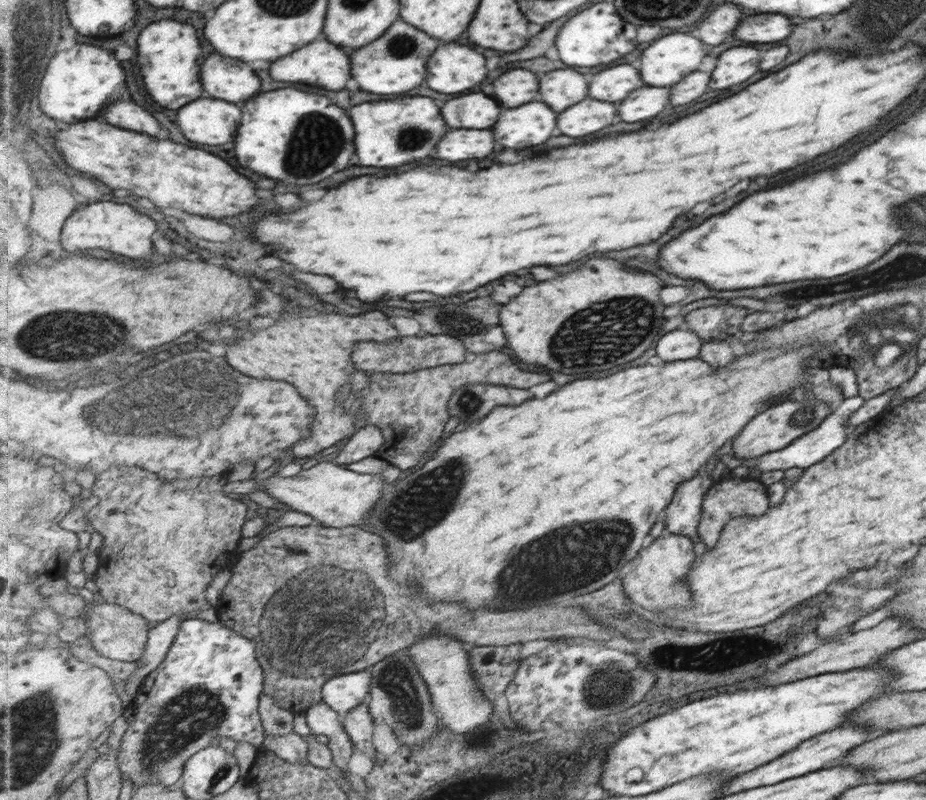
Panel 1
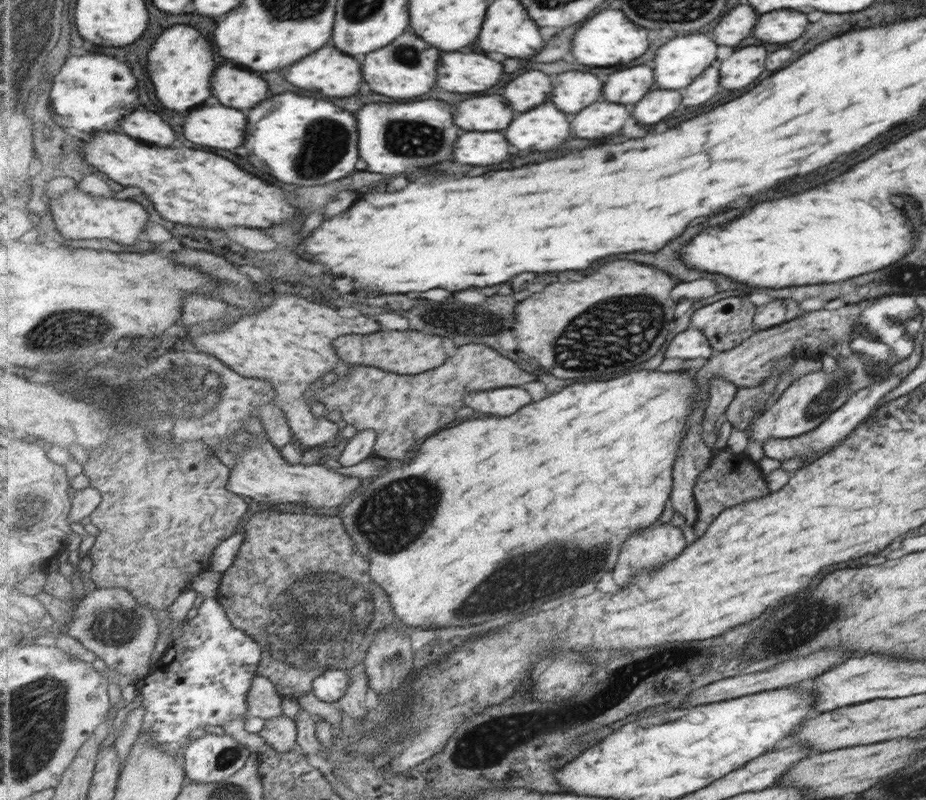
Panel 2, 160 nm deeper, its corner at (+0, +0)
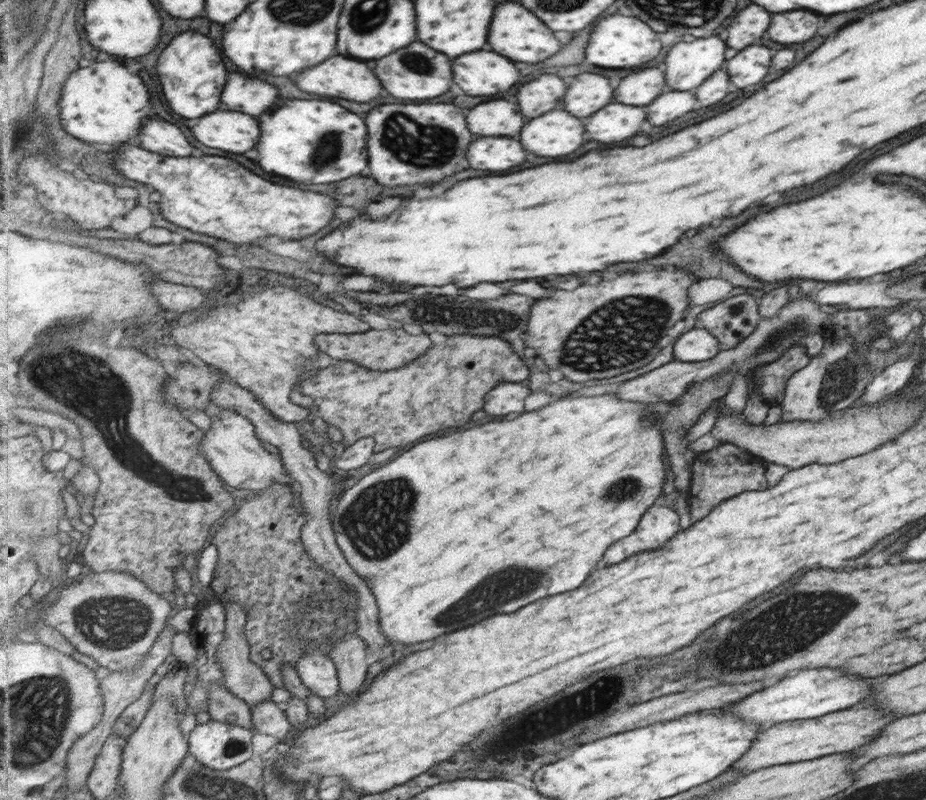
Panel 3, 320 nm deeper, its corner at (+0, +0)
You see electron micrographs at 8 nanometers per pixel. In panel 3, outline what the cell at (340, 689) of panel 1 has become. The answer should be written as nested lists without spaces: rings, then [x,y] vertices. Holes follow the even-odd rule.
[[[323,650],[307,651],[296,664],[299,676],[312,692],[325,699],[334,697],[340,690],[338,667]]]

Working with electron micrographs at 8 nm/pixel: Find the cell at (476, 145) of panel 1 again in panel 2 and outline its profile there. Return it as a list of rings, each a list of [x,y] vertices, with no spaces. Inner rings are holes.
[[[467,132],[463,134],[463,138],[459,138],[459,146],[455,146],[455,160],[473,166],[501,164],[509,160],[509,156],[511,156],[511,144],[505,142],[503,132]]]

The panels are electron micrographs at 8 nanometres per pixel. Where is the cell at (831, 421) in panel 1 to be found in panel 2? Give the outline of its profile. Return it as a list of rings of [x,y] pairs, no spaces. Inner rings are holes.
[[[890,376],[882,381],[871,383],[869,386],[856,389],[846,400],[846,404],[835,409],[833,413],[825,418],[821,424],[814,429],[808,430],[799,436],[791,438],[776,439],[773,437],[767,438],[762,444],[764,456],[770,459],[783,462],[785,458],[815,458],[821,456],[823,452],[830,450],[833,446],[839,444],[846,436],[859,425],[872,411],[876,402],[881,400],[890,390],[893,390],[900,383],[900,378]]]

